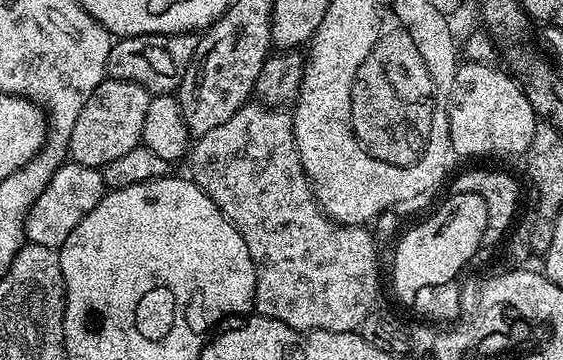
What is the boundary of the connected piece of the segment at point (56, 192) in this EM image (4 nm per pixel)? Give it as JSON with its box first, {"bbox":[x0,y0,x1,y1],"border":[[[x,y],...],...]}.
{"bbox":[24,160,106,251],"border":[[[71,160],[65,161],[59,166],[42,196],[34,200],[34,204],[28,213],[28,219],[24,221],[24,232],[29,243],[45,245],[59,251],[62,244],[66,244],[66,236],[94,212],[94,208],[104,199],[106,187],[104,175],[95,166],[83,166]]]}

